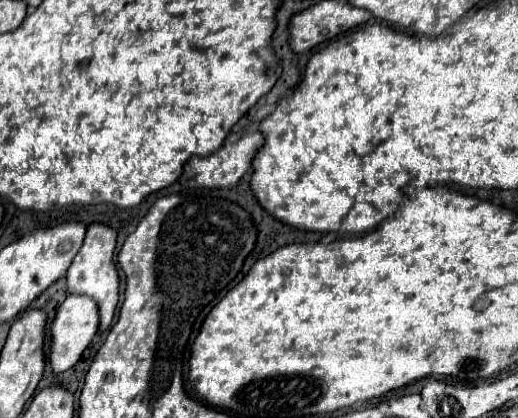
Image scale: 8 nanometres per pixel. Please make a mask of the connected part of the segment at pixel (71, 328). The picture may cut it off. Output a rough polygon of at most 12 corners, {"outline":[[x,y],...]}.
{"outline":[[67,296],[51,322],[53,372],[65,372],[97,334],[97,304]]}

